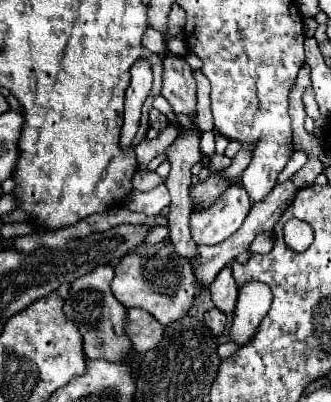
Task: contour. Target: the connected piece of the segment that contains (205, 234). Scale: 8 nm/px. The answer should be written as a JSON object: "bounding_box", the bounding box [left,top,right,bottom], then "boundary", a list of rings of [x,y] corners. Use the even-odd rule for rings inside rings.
{"bounding_box":[191,185,251,243],"boundary":[[[243,185],[227,189],[217,203],[201,213],[191,213],[191,237],[195,243],[221,243],[231,237],[247,217],[251,203]]]}

